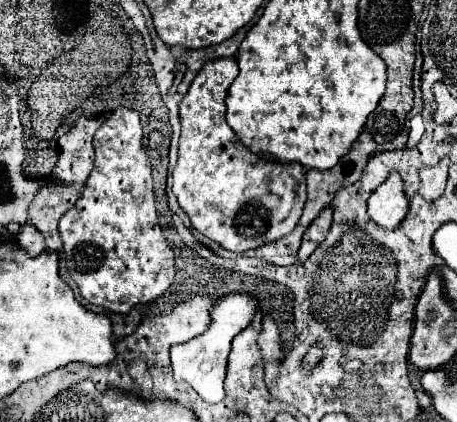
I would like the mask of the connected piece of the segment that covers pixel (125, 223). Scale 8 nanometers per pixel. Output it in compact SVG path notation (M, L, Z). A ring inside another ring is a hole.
M118 107L96 131L94 169L84 185L80 199L60 219L60 237L64 243L64 259L72 279L80 287L84 299L114 313L130 313L138 303L148 303L166 293L174 283L174 253L158 225L156 199L150 175L150 159L142 147L142 125L138 111Z

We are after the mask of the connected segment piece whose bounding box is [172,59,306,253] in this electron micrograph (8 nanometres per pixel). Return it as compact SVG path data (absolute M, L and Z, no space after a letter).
M236 59L208 61L180 101L182 135L172 191L194 229L240 253L272 243L296 227L306 203L306 181L300 163L276 163L252 155L226 123L224 99L236 75Z

